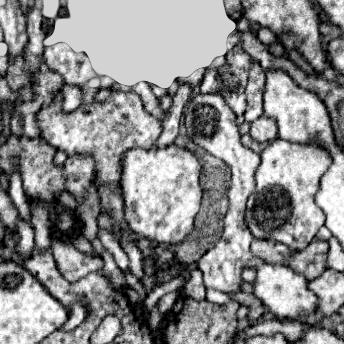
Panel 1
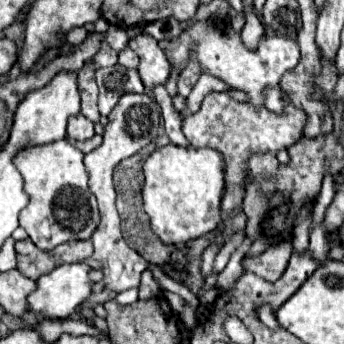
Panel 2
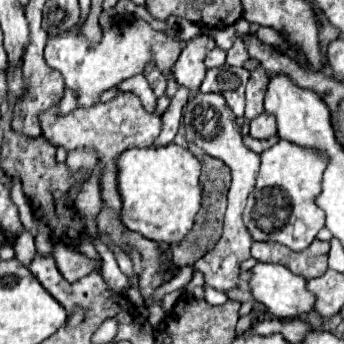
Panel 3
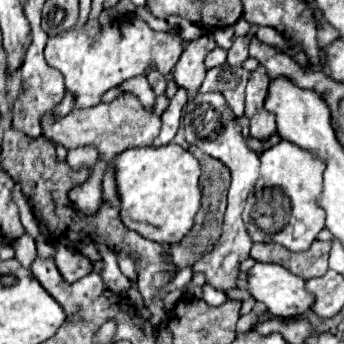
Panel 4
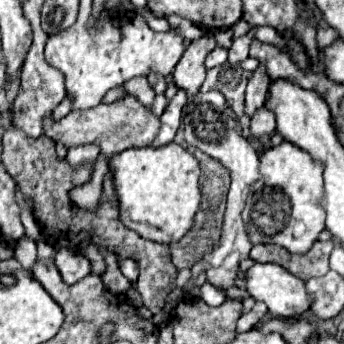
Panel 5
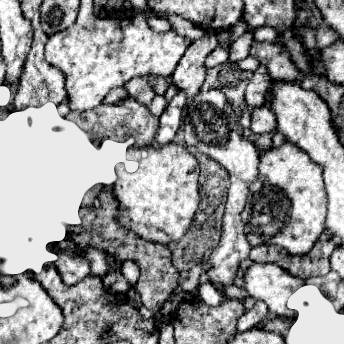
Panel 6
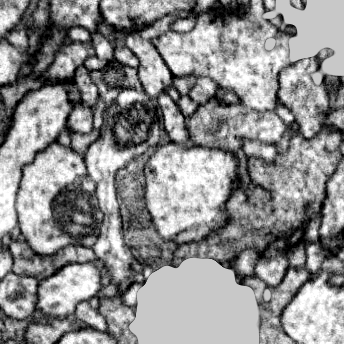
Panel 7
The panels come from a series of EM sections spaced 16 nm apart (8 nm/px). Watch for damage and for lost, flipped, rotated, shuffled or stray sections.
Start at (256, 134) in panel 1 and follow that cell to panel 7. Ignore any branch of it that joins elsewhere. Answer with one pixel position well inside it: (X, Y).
(79, 119)

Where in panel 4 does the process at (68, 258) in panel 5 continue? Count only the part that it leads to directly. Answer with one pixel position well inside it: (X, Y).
(73, 266)

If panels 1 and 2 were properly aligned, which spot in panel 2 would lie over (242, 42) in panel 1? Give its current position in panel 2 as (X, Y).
(101, 42)

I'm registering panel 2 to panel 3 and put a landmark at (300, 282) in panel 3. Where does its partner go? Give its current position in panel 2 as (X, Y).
(43, 282)

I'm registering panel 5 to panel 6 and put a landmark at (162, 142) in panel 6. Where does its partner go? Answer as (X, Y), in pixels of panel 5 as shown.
(162, 142)

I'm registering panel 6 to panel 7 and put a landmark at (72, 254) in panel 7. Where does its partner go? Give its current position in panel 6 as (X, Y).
(271, 254)

